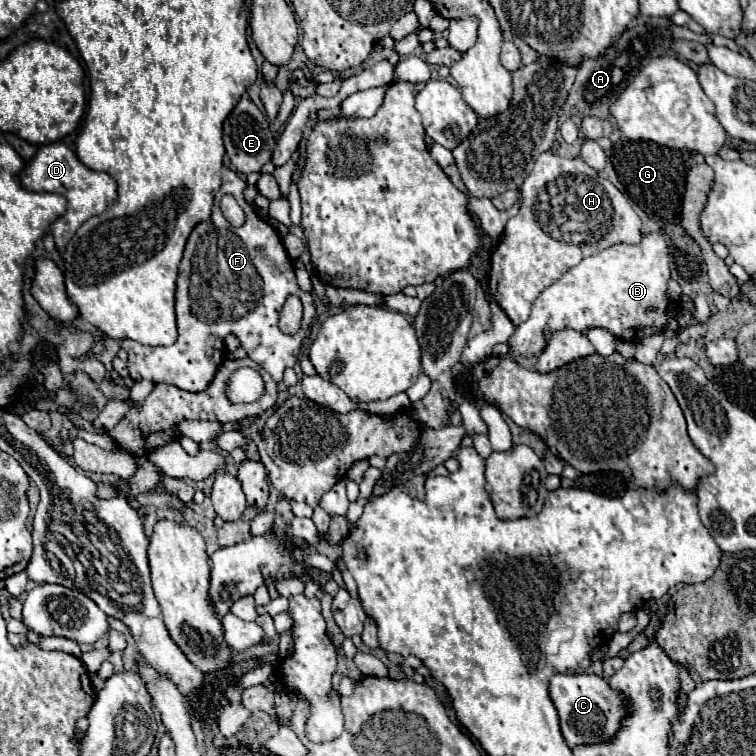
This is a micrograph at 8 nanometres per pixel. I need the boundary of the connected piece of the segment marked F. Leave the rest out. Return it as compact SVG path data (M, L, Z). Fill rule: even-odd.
M223 167L221 177L223 183L215 197L211 219L195 227L193 235L187 241L183 261L179 265L177 305L175 305L179 337L175 345L147 347L131 339L121 341L121 347L129 355L127 367L133 381L147 379L151 383L169 383L183 391L193 391L193 393L205 391L211 385L211 379L215 377L215 371L221 365L223 339L229 333L233 333L241 341L241 347L247 351L249 359L253 359L267 373L271 373L271 377L277 383L283 379L283 371L287 367L293 367L297 361L301 341L305 339L307 327L315 315L313 297L311 293L299 289L295 279L295 269L291 265L291 259L287 255L279 231L271 227L267 221L263 221L255 213L253 205L245 201L243 189L247 183L227 167ZM225 193L233 195L247 215L245 225L239 229L227 225L225 217L221 215L219 199ZM287 295L305 297L301 331L297 331L295 335L287 335L279 329L279 313Z

